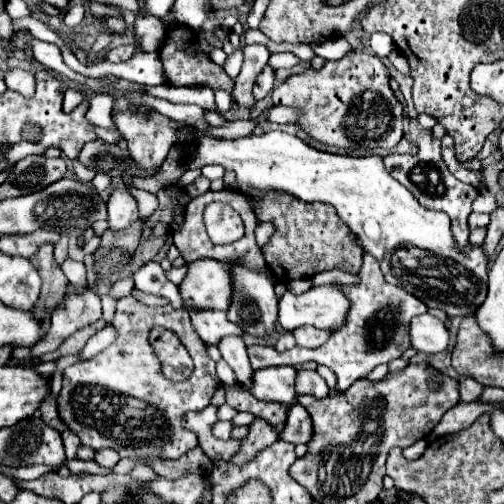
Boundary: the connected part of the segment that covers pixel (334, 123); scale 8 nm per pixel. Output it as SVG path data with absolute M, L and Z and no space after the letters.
M332 38L310 46L316 56L338 62L324 62L320 70L306 68L304 72L290 76L282 86L272 90L274 106L296 108L300 116L294 124L310 138L326 146L336 146L340 152L352 154L394 148L402 140L402 104L388 86L390 78L386 66L368 52L352 52L346 38Z

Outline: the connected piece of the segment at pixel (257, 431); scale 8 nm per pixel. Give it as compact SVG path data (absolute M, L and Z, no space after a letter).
M256 418L250 424L250 434L242 440L240 450L230 458L230 464L246 464L248 460L254 460L254 456L262 452L262 448L268 448L276 440L278 440L276 430L262 418Z

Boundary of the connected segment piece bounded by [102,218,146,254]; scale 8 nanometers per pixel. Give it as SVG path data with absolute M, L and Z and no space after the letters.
M138 218L136 224L130 224L124 232L112 232L112 228L108 228L102 234L102 246L104 248L124 248L124 250L128 250L132 254L138 248L144 224L146 224L146 220Z

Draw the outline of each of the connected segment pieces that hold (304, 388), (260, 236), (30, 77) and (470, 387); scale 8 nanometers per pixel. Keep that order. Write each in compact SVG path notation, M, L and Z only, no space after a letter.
M298 370L296 374L296 392L298 394L312 394L316 398L328 396L328 386L324 378L314 370Z
M269 222L258 223L255 228L255 236L258 246L264 246L275 231L276 229L274 228L274 225Z
M10 68L6 74L4 74L4 80L8 84L10 90L16 90L24 96L32 96L32 92L36 90L36 80L34 80L34 74L26 68Z
M460 378L460 388L458 388L458 392L460 392L460 402L476 402L478 400L478 396L482 394L482 390L484 390L484 386L482 384L478 384L476 380L472 380L472 378Z

